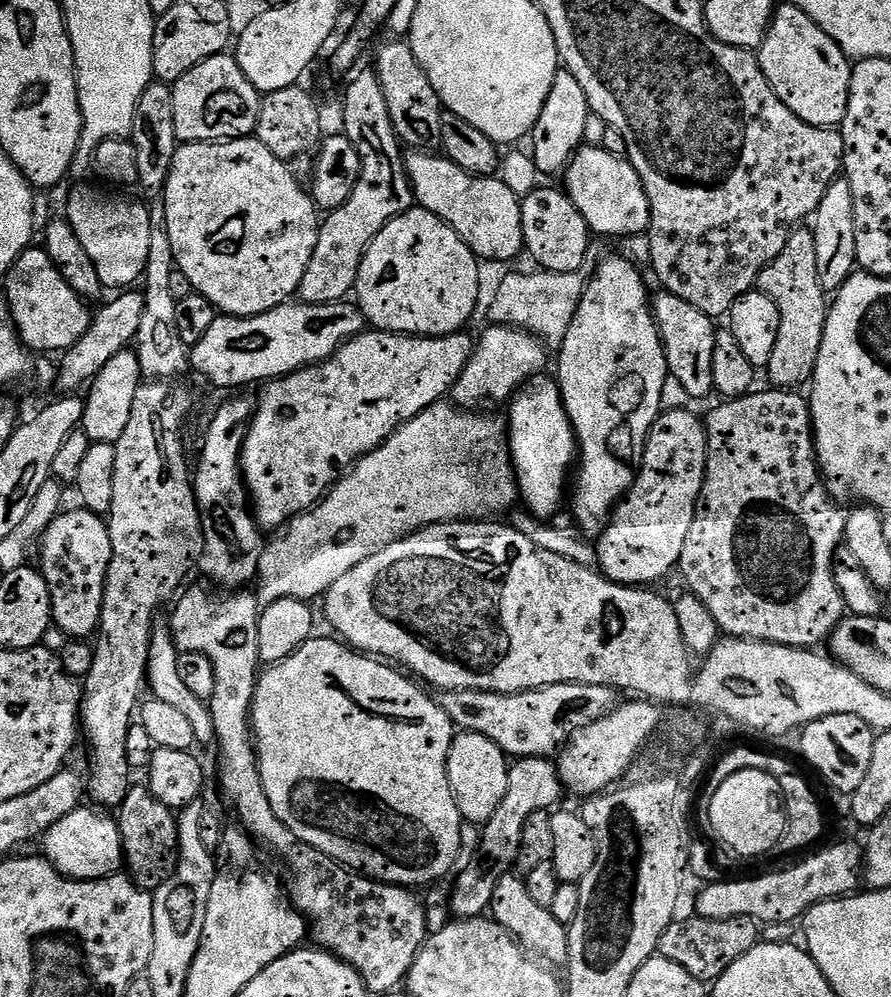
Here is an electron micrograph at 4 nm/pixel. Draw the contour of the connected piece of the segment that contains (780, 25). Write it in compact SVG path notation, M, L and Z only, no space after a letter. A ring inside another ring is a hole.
M784 2L772 15L772 24L758 49L758 59L774 94L810 126L839 129L846 118L852 64L845 52L798 6Z

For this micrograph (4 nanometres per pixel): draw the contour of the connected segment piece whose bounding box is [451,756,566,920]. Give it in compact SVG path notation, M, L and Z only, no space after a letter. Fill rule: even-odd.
M526 756L517 759L508 769L508 785L506 794L498 810L479 829L480 853L476 856L476 865L457 882L456 897L452 900L452 916L461 920L480 918L491 909L492 899L500 881L509 875L508 868L517 863L520 855L520 839L522 830L530 818L530 814L552 810L557 807L560 795L566 789L560 783L557 765L551 759L542 756Z

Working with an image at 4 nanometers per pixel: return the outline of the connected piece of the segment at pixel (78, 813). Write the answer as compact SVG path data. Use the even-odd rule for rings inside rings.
M81 806L66 814L66 818L58 818L58 822L54 822L54 826L50 826L47 832L43 833L43 859L47 860L50 866L54 866L56 873L68 880L100 880L104 876L117 875L122 868L122 845L117 821L113 817L111 820L107 815L111 816L107 811L97 810L92 806Z

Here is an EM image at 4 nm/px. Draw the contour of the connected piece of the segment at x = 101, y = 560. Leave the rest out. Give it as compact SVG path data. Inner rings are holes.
M83 506L77 507L77 509L77 512L61 511L41 533L38 541L38 552L40 548L38 567L44 576L48 593L52 599L53 625L62 629L70 638L88 638L88 635L91 637L100 626L104 583L108 577L108 563L112 561L112 547L105 517L89 512Z

